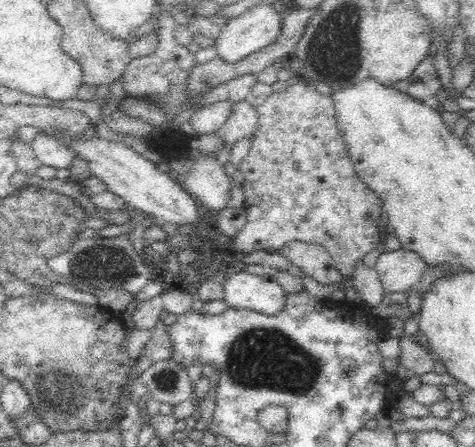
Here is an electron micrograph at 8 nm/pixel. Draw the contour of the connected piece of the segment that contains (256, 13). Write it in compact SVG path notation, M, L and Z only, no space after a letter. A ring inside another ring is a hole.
M265 2L248 9L238 18L228 19L221 29L221 34L214 41L217 56L226 62L236 63L272 44L281 33L282 18L280 18L279 12L271 5L272 3L267 4Z

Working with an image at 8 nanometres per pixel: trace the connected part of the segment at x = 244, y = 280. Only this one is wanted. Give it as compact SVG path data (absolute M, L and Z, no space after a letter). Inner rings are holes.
M242 269L234 274L224 272L224 276L223 300L230 308L273 315L285 307L287 294L270 273L255 276Z

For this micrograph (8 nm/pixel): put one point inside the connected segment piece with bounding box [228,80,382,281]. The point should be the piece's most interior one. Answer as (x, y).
(299, 185)

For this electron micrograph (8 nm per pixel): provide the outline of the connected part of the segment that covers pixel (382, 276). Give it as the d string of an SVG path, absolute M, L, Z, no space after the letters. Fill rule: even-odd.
M399 249L380 254L374 268L384 293L406 295L418 287L428 265L417 253Z

